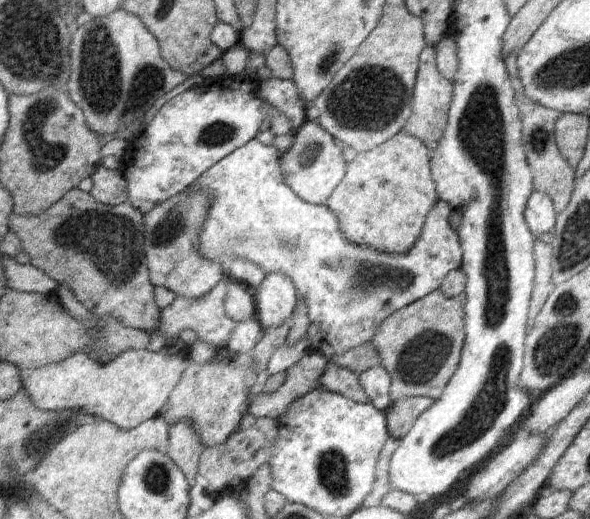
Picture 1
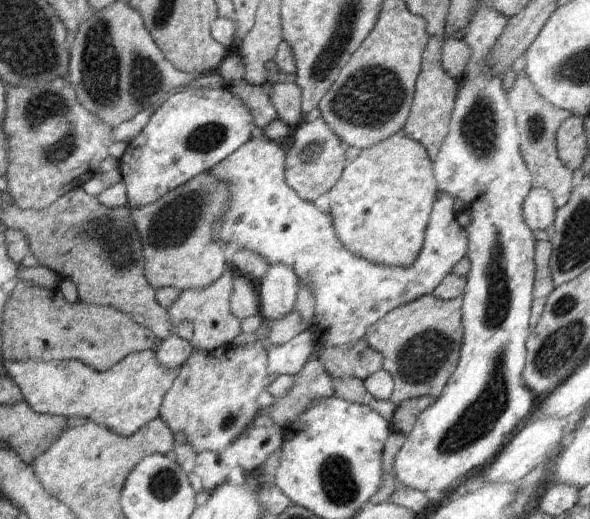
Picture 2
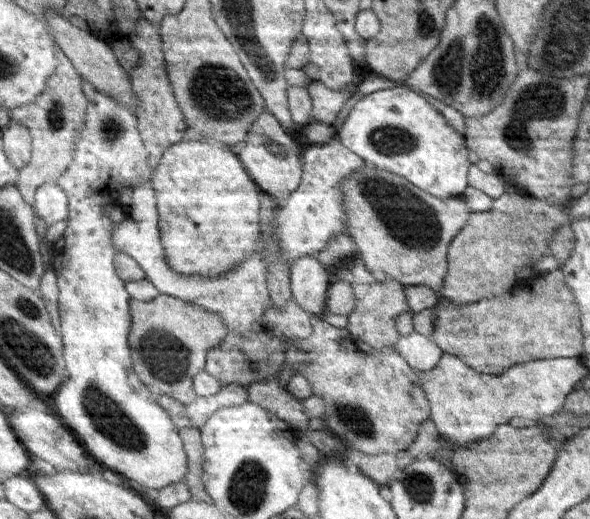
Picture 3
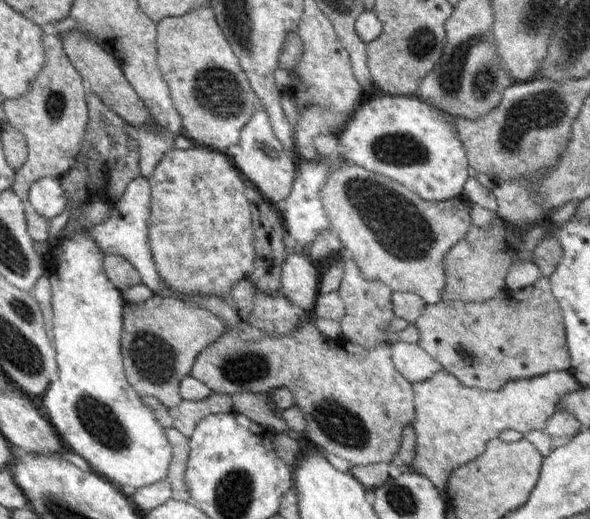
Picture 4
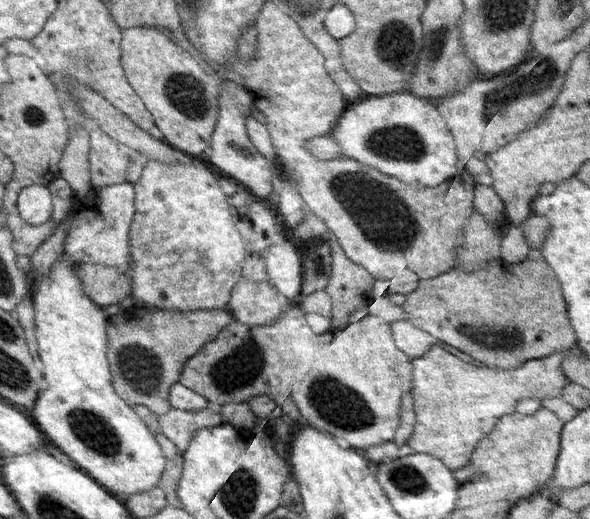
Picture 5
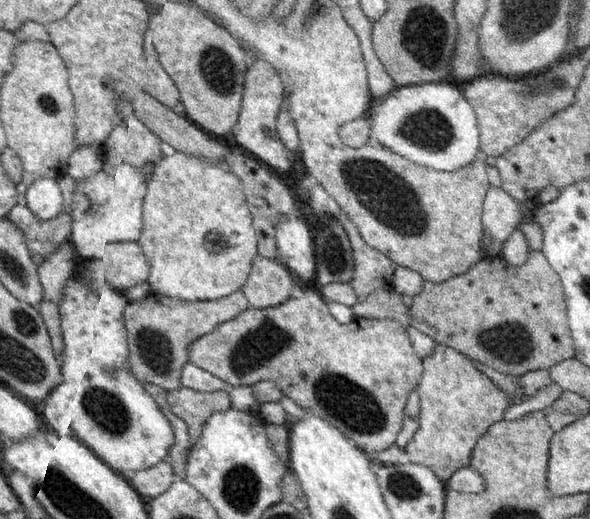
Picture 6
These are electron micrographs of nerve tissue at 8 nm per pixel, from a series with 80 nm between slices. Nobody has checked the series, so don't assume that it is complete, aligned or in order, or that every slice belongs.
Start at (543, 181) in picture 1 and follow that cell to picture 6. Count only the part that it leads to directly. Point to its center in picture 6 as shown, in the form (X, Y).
(37, 109)

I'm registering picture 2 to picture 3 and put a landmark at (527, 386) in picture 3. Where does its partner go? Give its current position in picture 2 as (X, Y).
(62, 386)

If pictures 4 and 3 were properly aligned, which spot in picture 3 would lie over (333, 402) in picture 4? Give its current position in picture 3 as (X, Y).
(342, 394)

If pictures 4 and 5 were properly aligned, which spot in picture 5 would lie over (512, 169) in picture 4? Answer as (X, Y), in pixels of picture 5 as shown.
(504, 143)

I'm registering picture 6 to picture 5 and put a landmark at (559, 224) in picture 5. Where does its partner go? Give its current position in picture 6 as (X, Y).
(570, 229)

